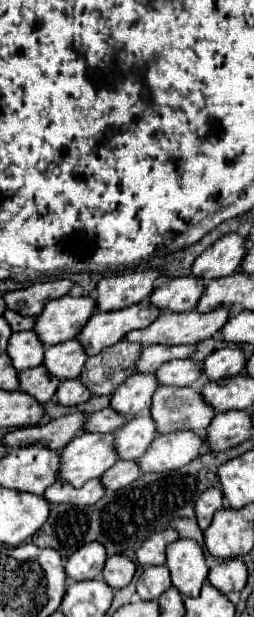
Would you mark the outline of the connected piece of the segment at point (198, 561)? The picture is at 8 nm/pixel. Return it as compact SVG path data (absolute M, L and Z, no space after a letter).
M182 538L172 542L172 546L168 546L166 558L168 558L172 584L184 596L200 594L200 588L208 574L202 546L196 540Z

